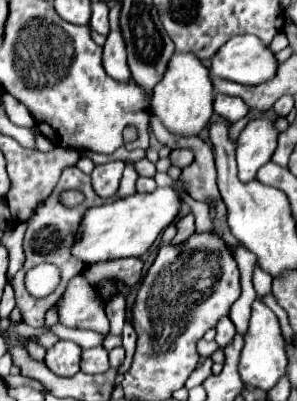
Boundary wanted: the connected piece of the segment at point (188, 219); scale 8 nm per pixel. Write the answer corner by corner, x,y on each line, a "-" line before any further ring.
186,214
182,218
176,218
176,236
174,236
174,244
180,244
184,242
192,232
194,232
194,216
192,214

